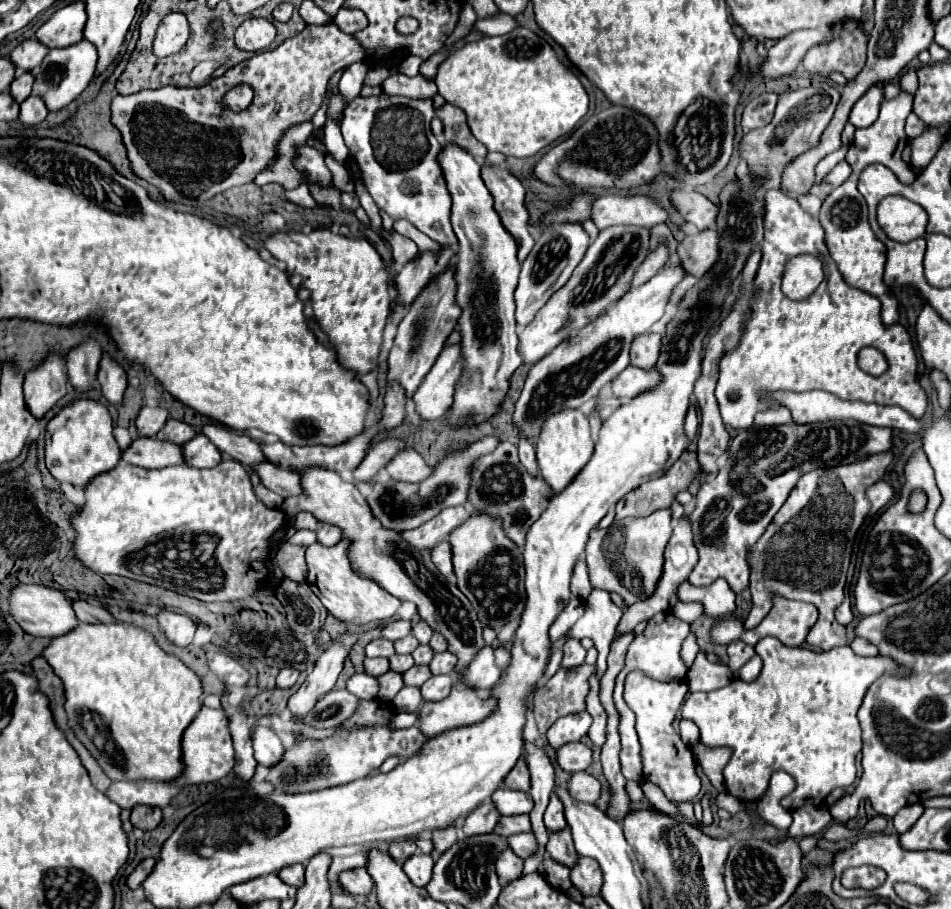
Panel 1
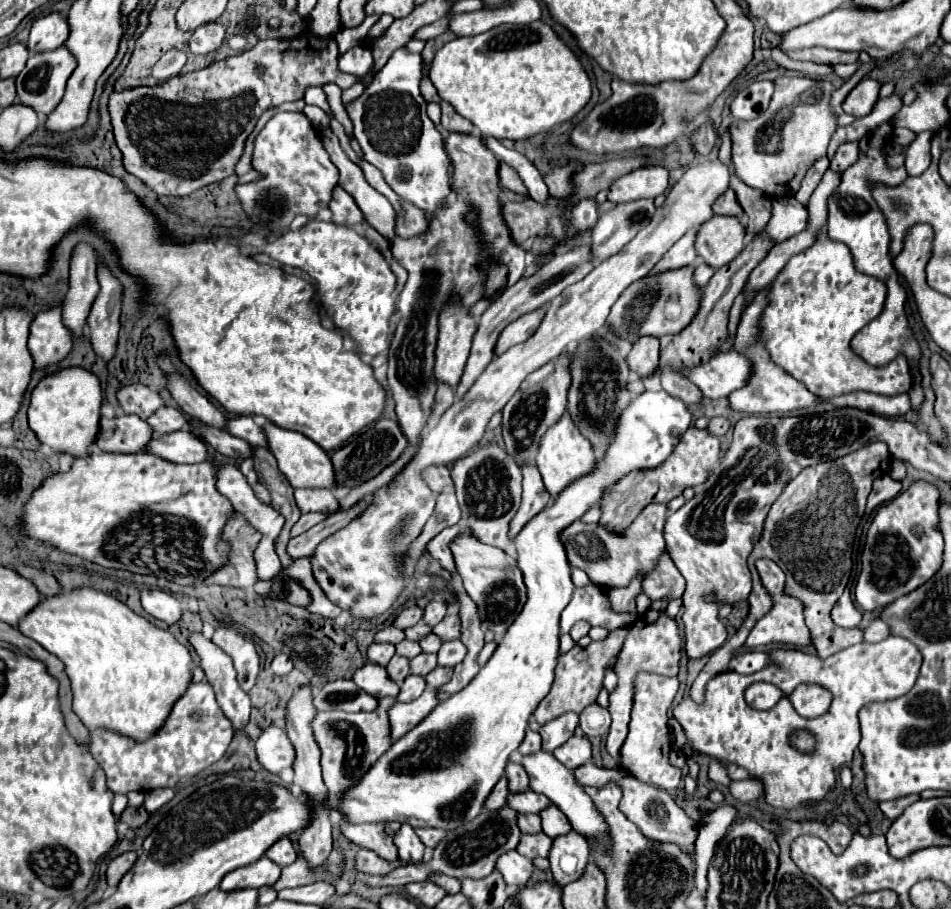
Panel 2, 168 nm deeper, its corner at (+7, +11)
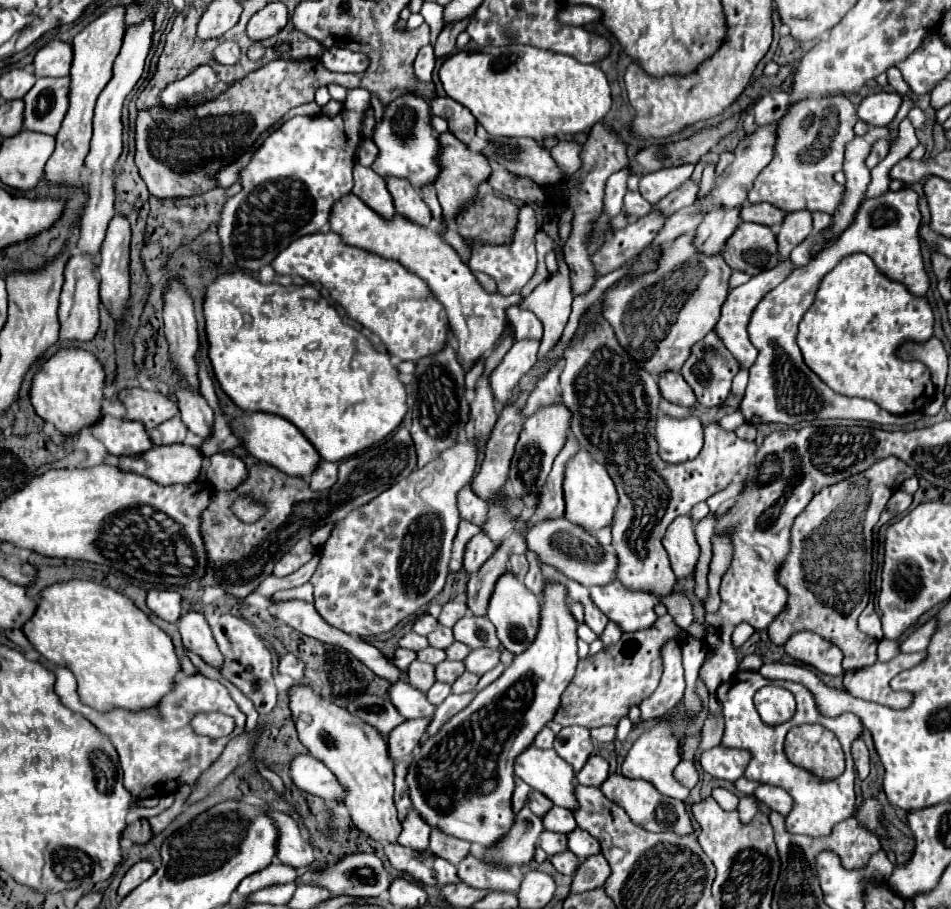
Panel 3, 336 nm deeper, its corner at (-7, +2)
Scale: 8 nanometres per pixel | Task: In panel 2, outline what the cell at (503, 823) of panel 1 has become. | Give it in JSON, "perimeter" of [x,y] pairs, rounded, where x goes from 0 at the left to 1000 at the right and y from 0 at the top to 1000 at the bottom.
{"perimeter":[[[547,897],[547,914],[549,916],[568,916],[570,908],[568,908],[568,897]]]}

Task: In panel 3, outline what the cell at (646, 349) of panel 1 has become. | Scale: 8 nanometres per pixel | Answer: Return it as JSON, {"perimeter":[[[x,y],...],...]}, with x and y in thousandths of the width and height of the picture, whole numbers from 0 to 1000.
{"perimeter":[[[715,409],[694,411],[694,416],[692,416],[692,425],[694,425],[696,438],[705,440],[707,444],[726,449],[726,447],[732,442],[728,427],[719,420],[719,416],[715,414]]]}

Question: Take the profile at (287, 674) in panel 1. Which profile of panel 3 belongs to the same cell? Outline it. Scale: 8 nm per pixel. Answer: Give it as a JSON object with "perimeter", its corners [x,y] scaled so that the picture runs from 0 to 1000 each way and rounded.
{"perimeter":[[[301,719],[301,722],[294,724],[292,739],[307,744],[311,750],[318,750],[318,746],[320,746],[320,733],[318,733],[318,728],[309,719]]]}

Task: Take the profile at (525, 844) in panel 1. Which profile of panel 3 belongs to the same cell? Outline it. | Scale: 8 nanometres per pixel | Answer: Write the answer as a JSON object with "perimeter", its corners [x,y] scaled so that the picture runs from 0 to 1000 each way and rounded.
{"perimeter":[[[595,935],[595,937],[591,937],[591,939],[585,939],[585,942],[578,942],[578,948],[580,948],[580,953],[589,959],[589,961],[604,961],[604,957],[608,955],[608,950],[610,950],[610,946],[599,937],[599,935]]]}

